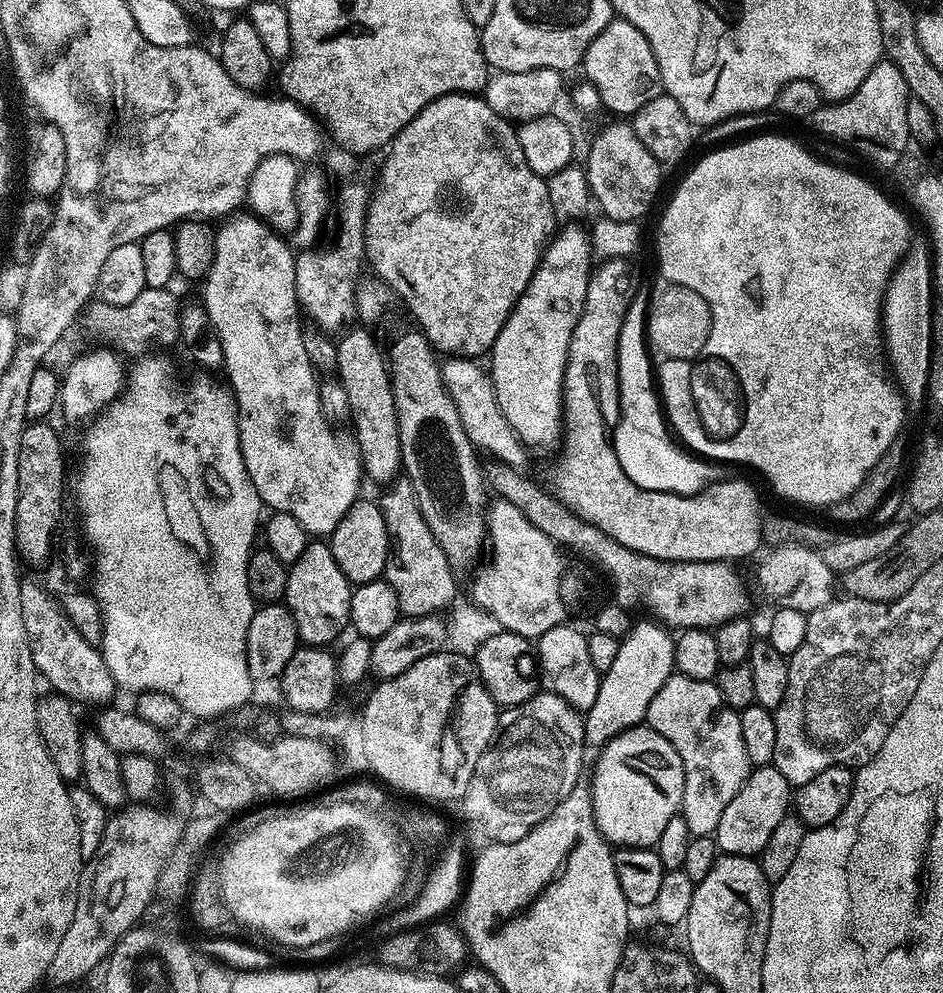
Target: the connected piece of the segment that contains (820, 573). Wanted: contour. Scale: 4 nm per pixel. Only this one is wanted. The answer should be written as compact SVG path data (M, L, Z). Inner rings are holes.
M788 544L765 551L759 560L760 565L756 568L756 584L760 587L762 595L769 596L772 600L780 600L776 601L779 607L802 610L807 614L818 610L833 599L834 574L830 566L826 566L823 555L817 549Z

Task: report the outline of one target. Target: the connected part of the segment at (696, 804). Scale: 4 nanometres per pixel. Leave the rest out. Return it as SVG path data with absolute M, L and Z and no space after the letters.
M674 674L664 683L662 690L654 694L648 707L647 727L653 728L682 758L684 771L684 793L680 803L680 812L686 818L686 826L690 826L693 837L712 836L718 826L718 818L722 818L722 810L730 806L730 798L738 794L742 782L746 782L750 765L746 758L746 745L742 743L742 722L740 713L725 704L719 686L712 680L699 680Z

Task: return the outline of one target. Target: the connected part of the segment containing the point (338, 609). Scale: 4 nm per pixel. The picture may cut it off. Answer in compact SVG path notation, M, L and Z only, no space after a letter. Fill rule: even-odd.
M320 538L313 539L306 550L302 550L302 558L298 558L288 568L283 599L305 645L328 646L331 640L343 634L344 628L346 632L350 624L352 590L353 585L348 583L346 574L342 574L342 570L338 570L338 562L334 562L331 543Z

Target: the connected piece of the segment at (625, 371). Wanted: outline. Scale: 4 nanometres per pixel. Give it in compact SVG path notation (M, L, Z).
M637 294L622 322L622 334L618 338L620 420L612 434L612 445L626 478L630 478L630 482L634 482L645 492L673 492L675 496L693 496L709 484L719 484L725 479L726 472L716 462L704 462L700 468L701 461L685 451L670 431L662 407L662 396L652 377L654 369L646 339L647 311L648 296Z

